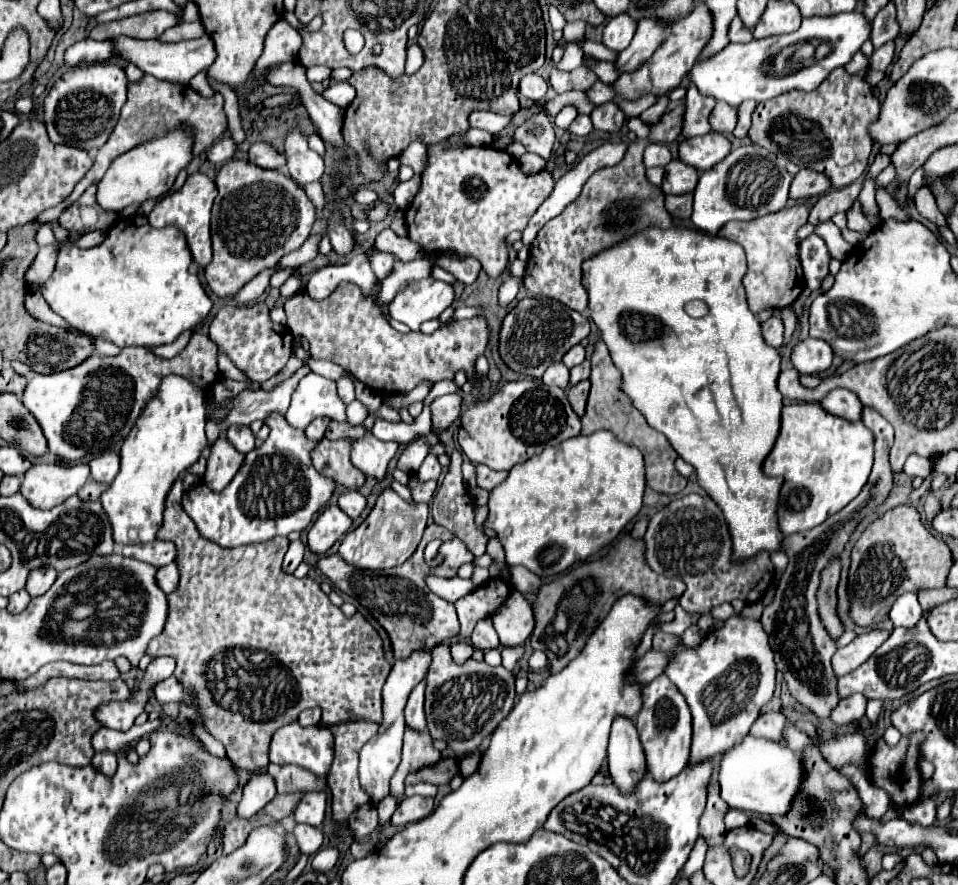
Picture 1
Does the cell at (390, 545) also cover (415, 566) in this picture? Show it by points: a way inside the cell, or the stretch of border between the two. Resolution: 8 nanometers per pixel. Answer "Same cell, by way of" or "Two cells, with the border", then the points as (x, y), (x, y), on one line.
Two cells, with the border (338, 553), (347, 564), (355, 568), (378, 570), (400, 566), (415, 553), (428, 525)

